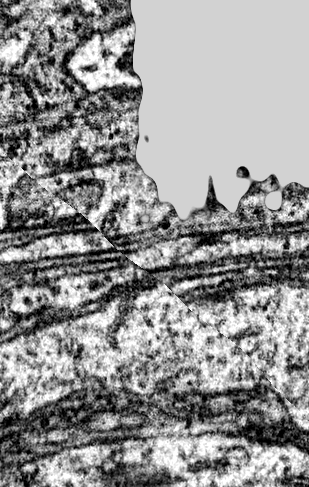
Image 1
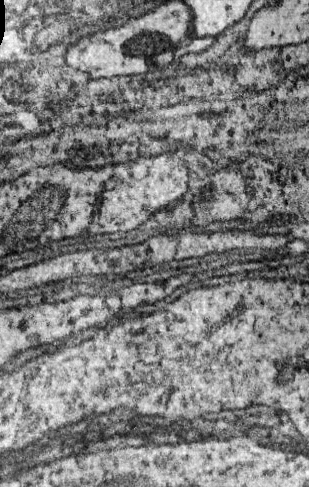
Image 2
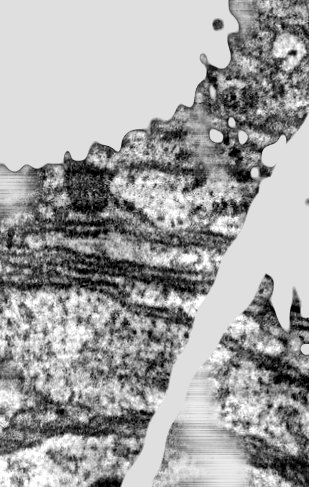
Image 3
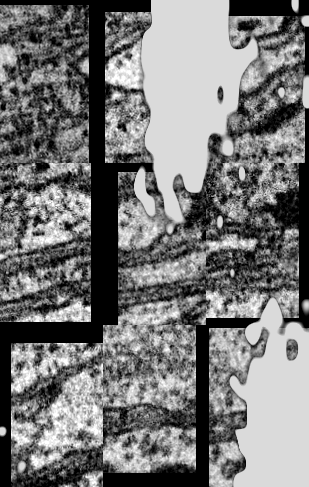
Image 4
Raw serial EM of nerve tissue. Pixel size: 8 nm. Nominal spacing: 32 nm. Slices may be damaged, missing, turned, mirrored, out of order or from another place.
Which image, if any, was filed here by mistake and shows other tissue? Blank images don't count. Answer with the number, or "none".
none

